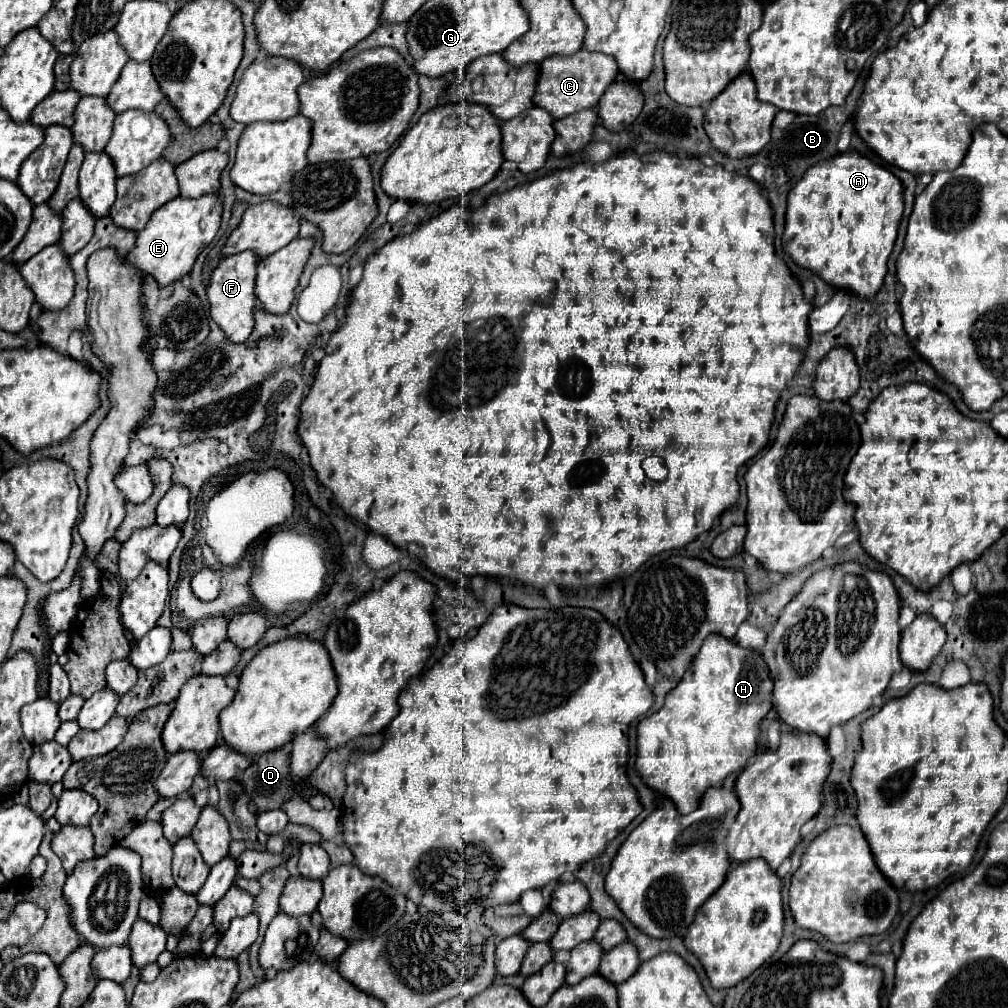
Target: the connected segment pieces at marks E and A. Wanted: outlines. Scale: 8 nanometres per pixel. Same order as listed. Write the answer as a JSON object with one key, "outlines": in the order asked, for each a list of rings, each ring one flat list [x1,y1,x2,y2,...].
{"outlines":[[[203,195,199,199,171,199,151,215,147,227,137,235,135,249,129,251,127,259,141,271,153,275,157,283,165,287,191,271,199,253,215,239,221,227,221,213,223,203,217,195]],[[859,151,837,153,835,157,809,167,803,179,791,189,787,197,783,249,799,267,817,273,825,283,857,293,859,297,871,297,879,291,887,273,887,259,893,251,903,215,903,193,903,183,891,171,873,163]]]}

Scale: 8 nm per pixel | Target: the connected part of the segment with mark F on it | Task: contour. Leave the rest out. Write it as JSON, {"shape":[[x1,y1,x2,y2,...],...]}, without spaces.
{"shape":[[253,251,229,255,217,265,217,269,211,275,211,283,207,287,207,297,211,303,211,317,219,323,219,327,223,327,225,335,235,343,245,341,251,335,253,325,255,325,253,309,255,309,257,297,253,291,255,291,257,263,259,263,259,257]]}

